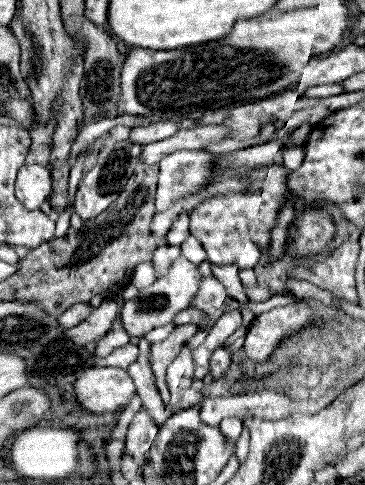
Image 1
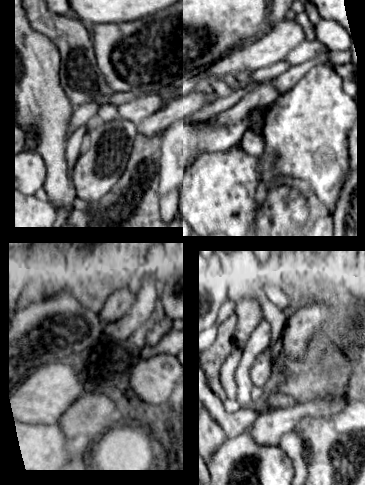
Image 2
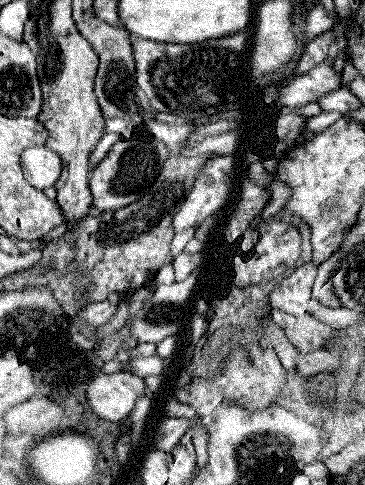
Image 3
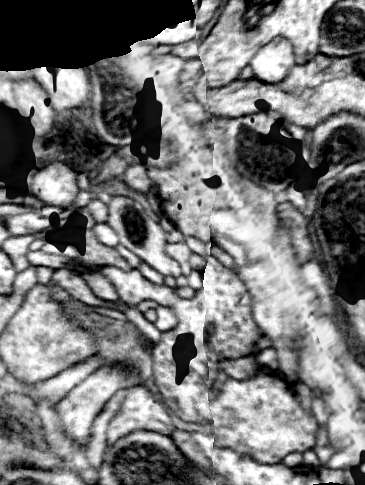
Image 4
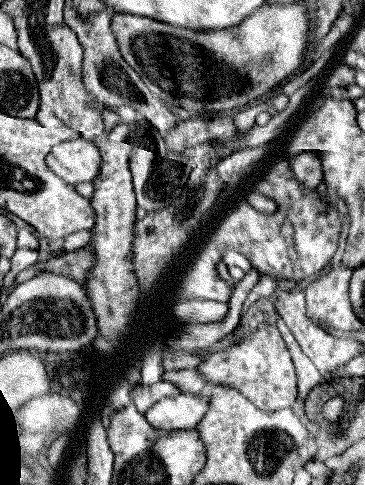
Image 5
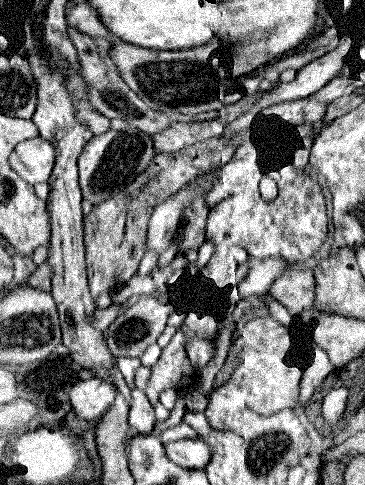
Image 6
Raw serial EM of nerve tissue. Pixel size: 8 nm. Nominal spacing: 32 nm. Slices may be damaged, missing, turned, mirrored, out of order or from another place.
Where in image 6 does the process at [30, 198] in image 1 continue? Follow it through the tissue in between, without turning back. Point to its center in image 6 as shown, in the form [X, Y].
[34, 160]

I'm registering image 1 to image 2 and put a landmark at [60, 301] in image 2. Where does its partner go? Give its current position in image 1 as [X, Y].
[28, 302]

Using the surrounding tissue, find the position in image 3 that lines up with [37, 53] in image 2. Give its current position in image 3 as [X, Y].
[78, 54]

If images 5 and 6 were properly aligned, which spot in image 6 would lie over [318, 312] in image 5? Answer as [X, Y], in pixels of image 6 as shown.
[332, 294]

